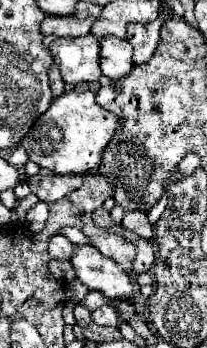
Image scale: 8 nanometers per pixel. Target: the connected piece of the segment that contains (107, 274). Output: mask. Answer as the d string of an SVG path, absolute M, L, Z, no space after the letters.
M77 247L73 257L77 279L93 291L103 293L107 299L131 299L133 281L111 259L105 259L95 247Z

